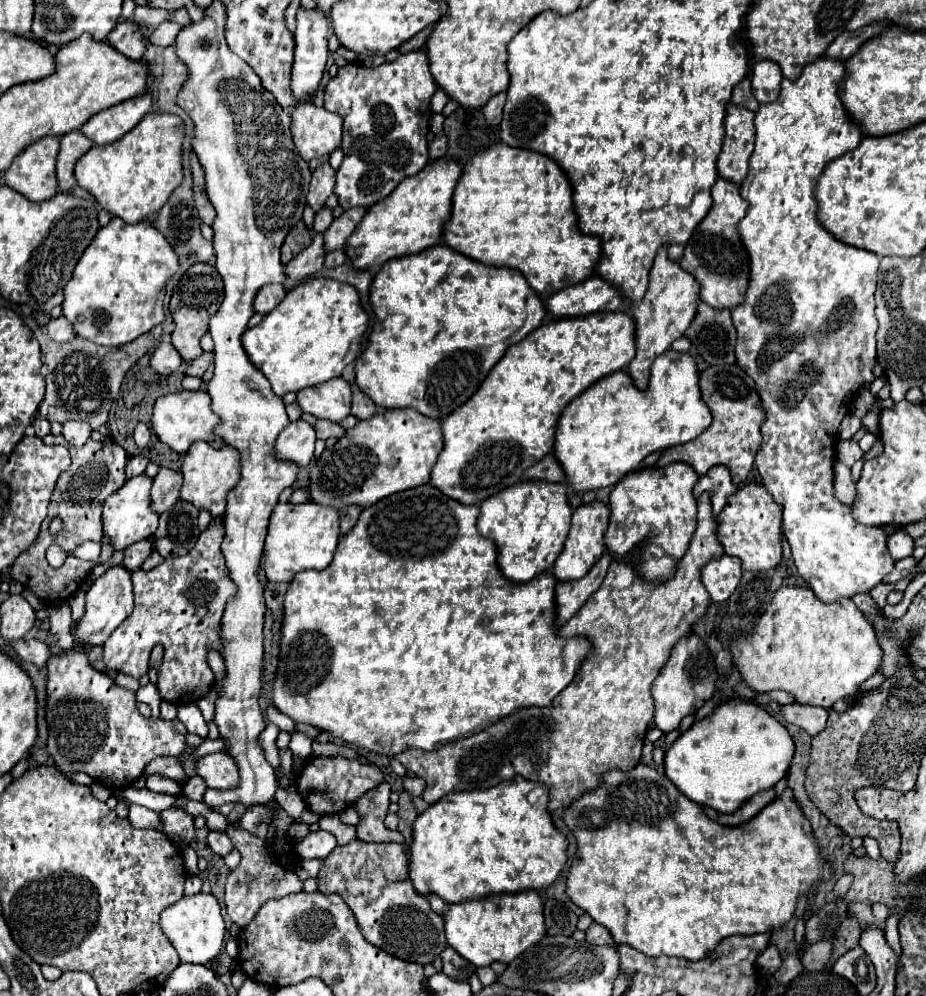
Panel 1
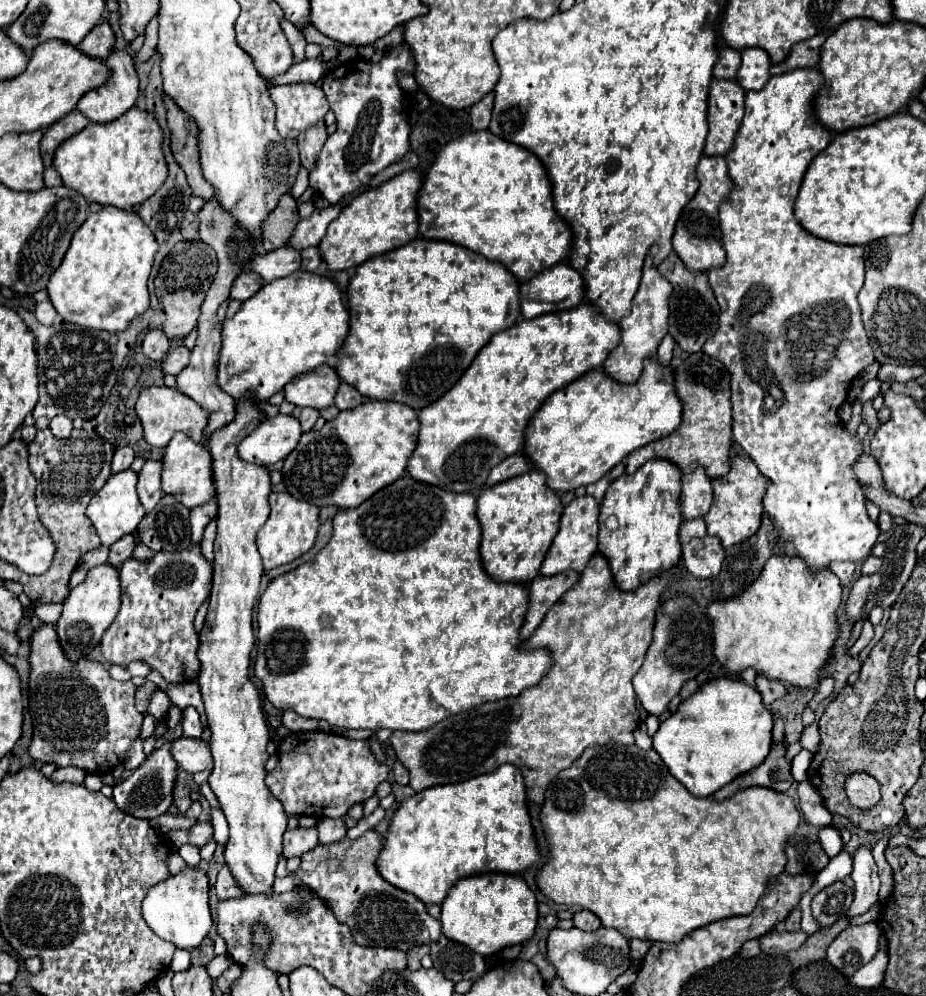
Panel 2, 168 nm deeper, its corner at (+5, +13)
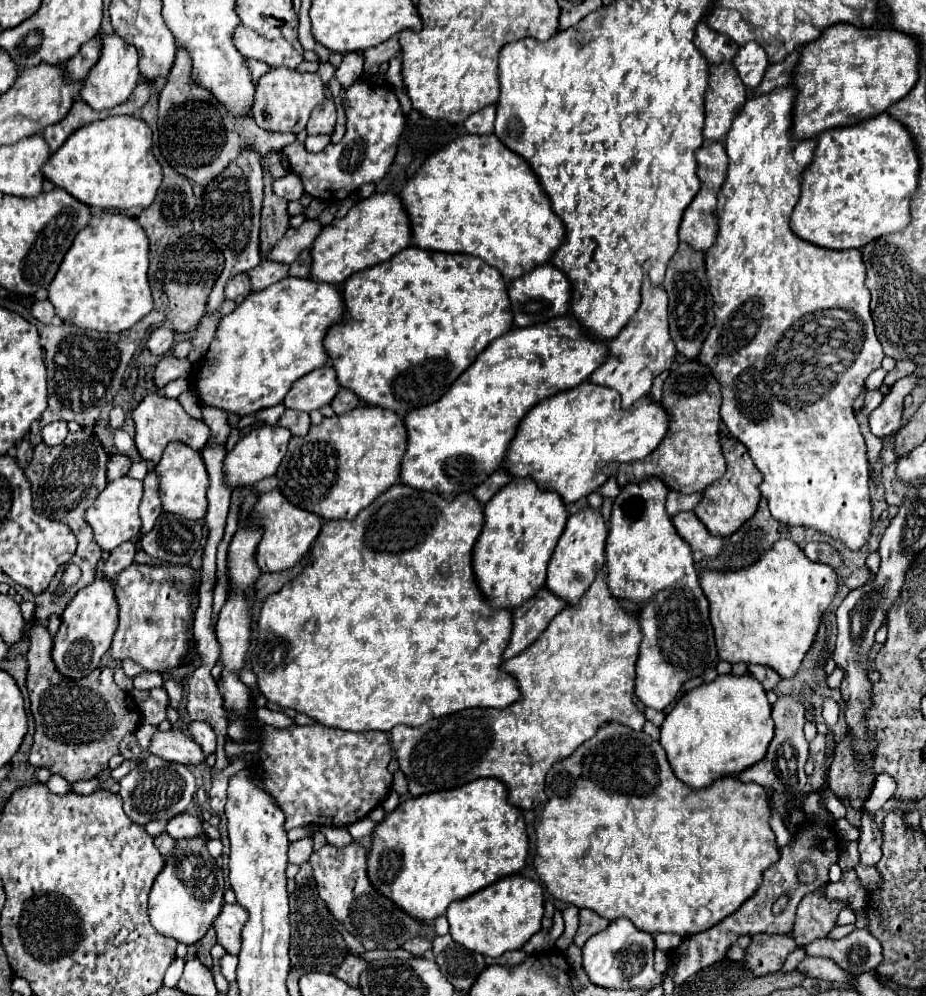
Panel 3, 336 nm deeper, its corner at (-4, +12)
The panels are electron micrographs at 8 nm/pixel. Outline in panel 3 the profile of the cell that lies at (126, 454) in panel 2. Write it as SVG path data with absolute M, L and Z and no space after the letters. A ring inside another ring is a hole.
M111 455L111 459L109 459L109 469L107 469L109 481L115 481L115 479L127 475L131 463L133 463L133 461L131 461L127 455Z

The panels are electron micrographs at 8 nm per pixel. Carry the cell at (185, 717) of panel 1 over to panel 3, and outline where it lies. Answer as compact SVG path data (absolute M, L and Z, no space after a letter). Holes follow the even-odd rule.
M191 721L189 725L189 735L193 737L193 741L197 741L207 755L215 753L215 747L217 747L217 737L215 737L215 731L213 727L207 723L207 721Z

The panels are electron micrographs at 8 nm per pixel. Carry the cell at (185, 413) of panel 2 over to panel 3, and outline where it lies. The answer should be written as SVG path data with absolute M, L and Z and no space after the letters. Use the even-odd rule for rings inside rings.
M149 393L139 403L139 407L133 411L133 421L135 421L135 445L141 457L155 463L161 459L165 447L171 441L183 441L183 443L189 443L193 449L201 449L209 439L209 427L203 421L187 415L177 399L169 399L159 393Z

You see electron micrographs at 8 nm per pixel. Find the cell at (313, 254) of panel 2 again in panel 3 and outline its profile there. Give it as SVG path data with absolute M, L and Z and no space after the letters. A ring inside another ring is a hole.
M305 249L297 261L291 263L289 275L291 277L309 277L309 269L311 269L311 251Z

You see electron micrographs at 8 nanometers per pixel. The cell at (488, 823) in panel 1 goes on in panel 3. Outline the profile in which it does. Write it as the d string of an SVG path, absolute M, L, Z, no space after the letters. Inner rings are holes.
M487 777L487 779L471 781L471 783L467 783L459 789L453 789L453 791L435 791L435 793L429 793L429 795L411 797L405 803L401 803L395 811L391 811L373 831L373 847L369 851L369 879L373 879L373 887L377 887L381 893L385 893L397 907L405 909L407 913L413 913L413 917L417 917L421 921L431 921L431 919L443 915L451 901L465 899L465 897L473 895L475 891L483 889L485 885L491 885L493 881L497 881L505 875L513 875L513 873L521 871L527 863L527 853L529 853L529 839L527 839L525 819L521 815L521 809L517 809L515 805L509 803L509 791L505 789L503 781Z

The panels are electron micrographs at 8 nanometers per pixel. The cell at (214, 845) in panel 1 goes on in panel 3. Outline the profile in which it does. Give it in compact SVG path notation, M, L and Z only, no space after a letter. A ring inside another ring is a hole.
M181 813L167 823L167 833L173 839L195 839L203 833L203 821L195 815Z

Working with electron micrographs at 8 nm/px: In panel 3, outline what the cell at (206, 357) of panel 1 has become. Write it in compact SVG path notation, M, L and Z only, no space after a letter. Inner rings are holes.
M169 353L155 367L155 385L159 389L163 389L173 379L189 377L191 369L193 369L193 363L189 359L179 359L179 357L175 357L175 355Z

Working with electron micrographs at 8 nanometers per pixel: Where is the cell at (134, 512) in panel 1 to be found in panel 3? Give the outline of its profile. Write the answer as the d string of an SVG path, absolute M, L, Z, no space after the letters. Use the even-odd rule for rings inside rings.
M125 475L121 479L111 481L107 485L107 489L101 491L97 501L87 509L85 521L93 527L95 541L103 551L113 551L117 545L121 545L125 541L133 541L139 537L141 517L139 517L137 509L141 503L141 495L143 495L143 483Z

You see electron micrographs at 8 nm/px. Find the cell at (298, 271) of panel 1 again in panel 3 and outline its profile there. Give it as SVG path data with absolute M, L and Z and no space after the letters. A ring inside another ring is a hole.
M263 259L261 265L257 265L255 269L249 271L249 277L253 281L253 291L261 291L261 289L267 289L271 287L273 283L279 283L281 279L285 279L289 275L289 267L291 265L283 265L283 263L277 263L277 261L267 261Z

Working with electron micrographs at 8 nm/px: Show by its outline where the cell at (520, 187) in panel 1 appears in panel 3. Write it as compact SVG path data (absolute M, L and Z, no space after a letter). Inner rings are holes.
M463 135L447 147L431 155L413 179L401 191L401 199L409 213L413 243L421 249L443 253L467 253L481 257L501 271L505 281L513 281L531 273L535 267L553 259L561 243L565 243L565 225L553 211L531 165L495 135Z

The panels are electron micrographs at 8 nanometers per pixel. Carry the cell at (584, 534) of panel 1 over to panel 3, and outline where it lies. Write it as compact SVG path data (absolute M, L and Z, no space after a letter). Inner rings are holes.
M585 507L575 515L571 515L555 547L555 553L551 555L545 587L549 587L551 593L565 597L569 605L577 603L577 599L581 599L581 595L593 583L595 573L605 565L605 541L607 541L607 525L599 509Z

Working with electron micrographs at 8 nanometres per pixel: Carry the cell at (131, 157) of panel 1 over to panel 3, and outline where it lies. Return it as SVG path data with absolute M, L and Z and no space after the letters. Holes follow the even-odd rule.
M131 115L107 117L77 129L45 163L43 175L89 207L117 211L149 207L163 181L161 163L153 155L151 127Z

